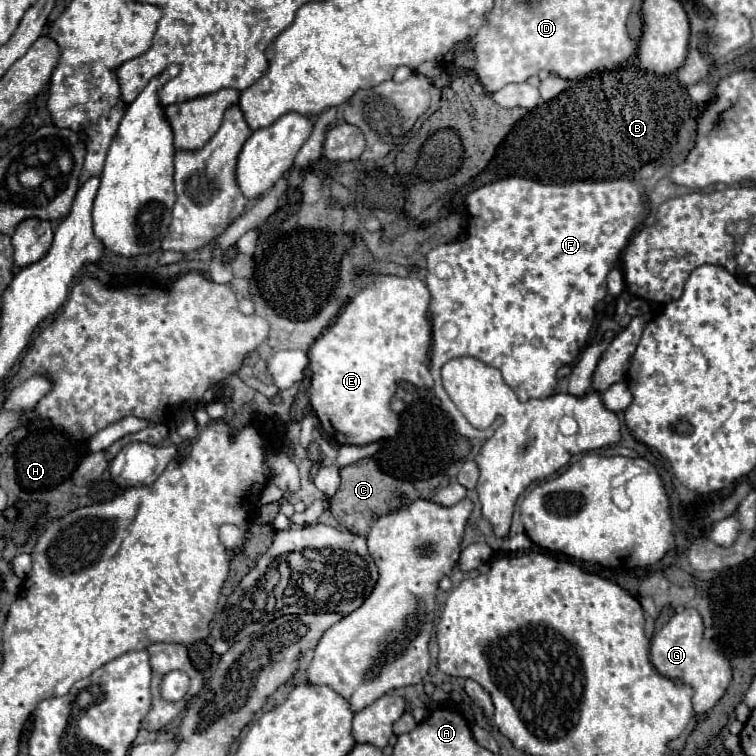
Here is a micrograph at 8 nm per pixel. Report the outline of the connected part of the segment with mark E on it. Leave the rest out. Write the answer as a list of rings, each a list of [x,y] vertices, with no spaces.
[[[414,276],[365,277],[361,279],[361,291],[349,301],[337,321],[313,343],[309,349],[311,387],[309,401],[319,417],[323,429],[335,437],[339,445],[367,445],[381,439],[391,439],[399,429],[399,415],[391,409],[391,399],[401,381],[417,387],[433,387],[429,373],[429,347],[431,347],[431,323],[427,319],[429,289]]]

